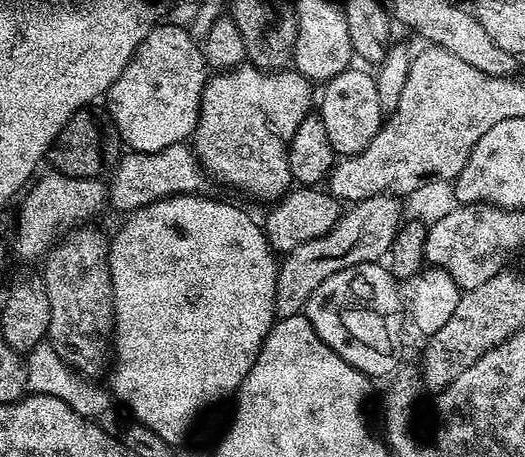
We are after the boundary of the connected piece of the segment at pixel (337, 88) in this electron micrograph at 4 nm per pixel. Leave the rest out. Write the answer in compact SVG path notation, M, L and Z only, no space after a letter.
M348 66L341 74L326 81L322 85L323 101L317 104L317 114L325 122L325 134L329 134L329 142L340 157L356 156L365 151L385 119L381 102L377 102L374 75L355 67Z

